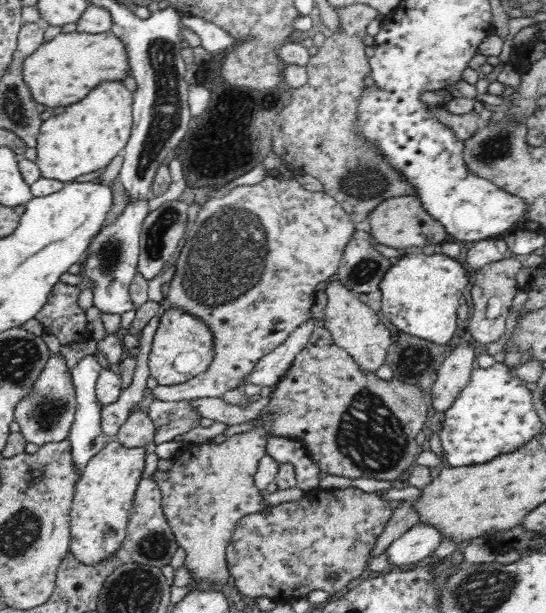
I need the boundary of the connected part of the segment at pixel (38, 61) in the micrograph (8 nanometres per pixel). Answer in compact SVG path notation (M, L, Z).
M111 29L96 34L76 30L71 33L60 32L22 62L22 79L29 87L33 100L47 108L76 103L100 82L123 83L123 79L130 73L124 44Z

